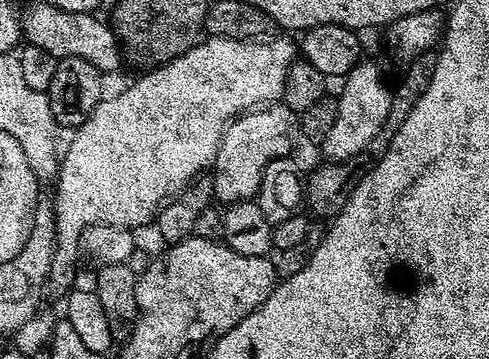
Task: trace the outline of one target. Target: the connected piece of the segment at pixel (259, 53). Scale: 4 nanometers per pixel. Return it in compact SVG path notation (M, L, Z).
M205 37L194 43L191 49L187 49L179 57L169 60L167 63L154 66L146 73L142 79L137 79L130 85L126 91L121 91L118 95L102 98L99 105L95 105L93 112L83 121L81 127L72 132L73 140L69 143L69 148L64 148L63 154L59 159L57 177L55 180L54 209L55 209L55 229L56 251L51 261L49 283L54 287L70 286L69 279L77 275L76 267L79 264L79 244L81 234L87 228L96 223L103 225L115 225L116 227L127 227L134 229L137 226L143 226L145 223L152 223L156 220L158 211L162 206L169 202L170 198L177 195L184 188L188 187L194 179L202 173L208 172L212 168L213 162L217 160L217 150L221 144L221 138L225 128L237 118L238 115L244 115L245 112L278 102L283 93L283 85L287 81L287 69L291 69L295 58L295 43L289 39L270 38L268 41L250 41L248 39L219 39L216 37Z

